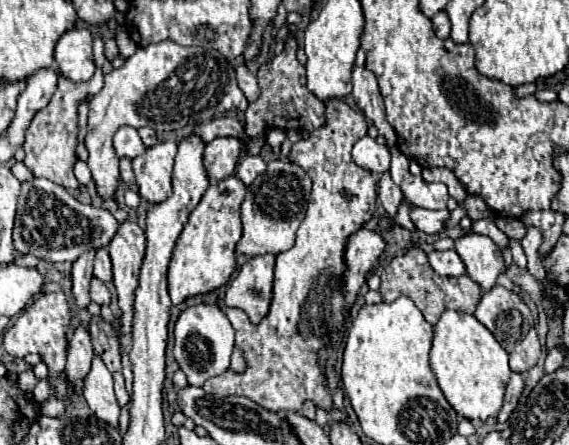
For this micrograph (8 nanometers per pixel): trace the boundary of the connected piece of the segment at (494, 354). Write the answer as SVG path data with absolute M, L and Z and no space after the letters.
M445 311L441 315L439 323L435 325L429 363L445 399L457 411L457 415L469 421L487 421L499 415L503 393L511 377L507 351L473 315L461 311Z

